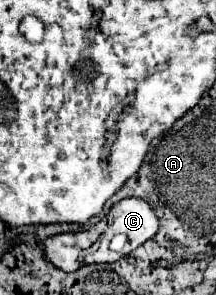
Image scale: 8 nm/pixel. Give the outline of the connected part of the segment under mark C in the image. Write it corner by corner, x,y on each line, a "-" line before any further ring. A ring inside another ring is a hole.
125,198
117,202
105,218
101,218
89,230
77,234
57,234
45,240
45,256
63,272
75,272
85,264
95,262
117,262
119,258
133,252
145,240
151,240
161,228
161,218
143,198

